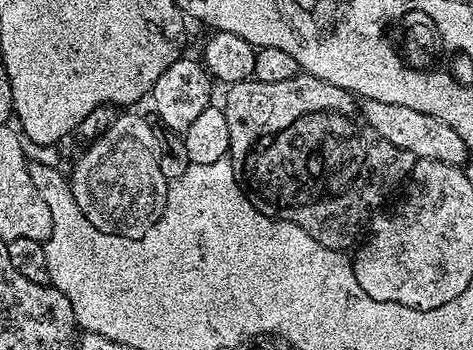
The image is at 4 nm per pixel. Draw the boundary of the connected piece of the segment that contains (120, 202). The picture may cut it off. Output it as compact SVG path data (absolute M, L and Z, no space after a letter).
M116 115L115 121L105 130L105 134L94 137L91 144L75 160L69 171L71 193L85 218L97 226L105 234L117 234L130 240L144 236L161 218L167 205L167 189L169 182L165 174L161 174L157 154L157 138L153 138L152 121L143 116Z

